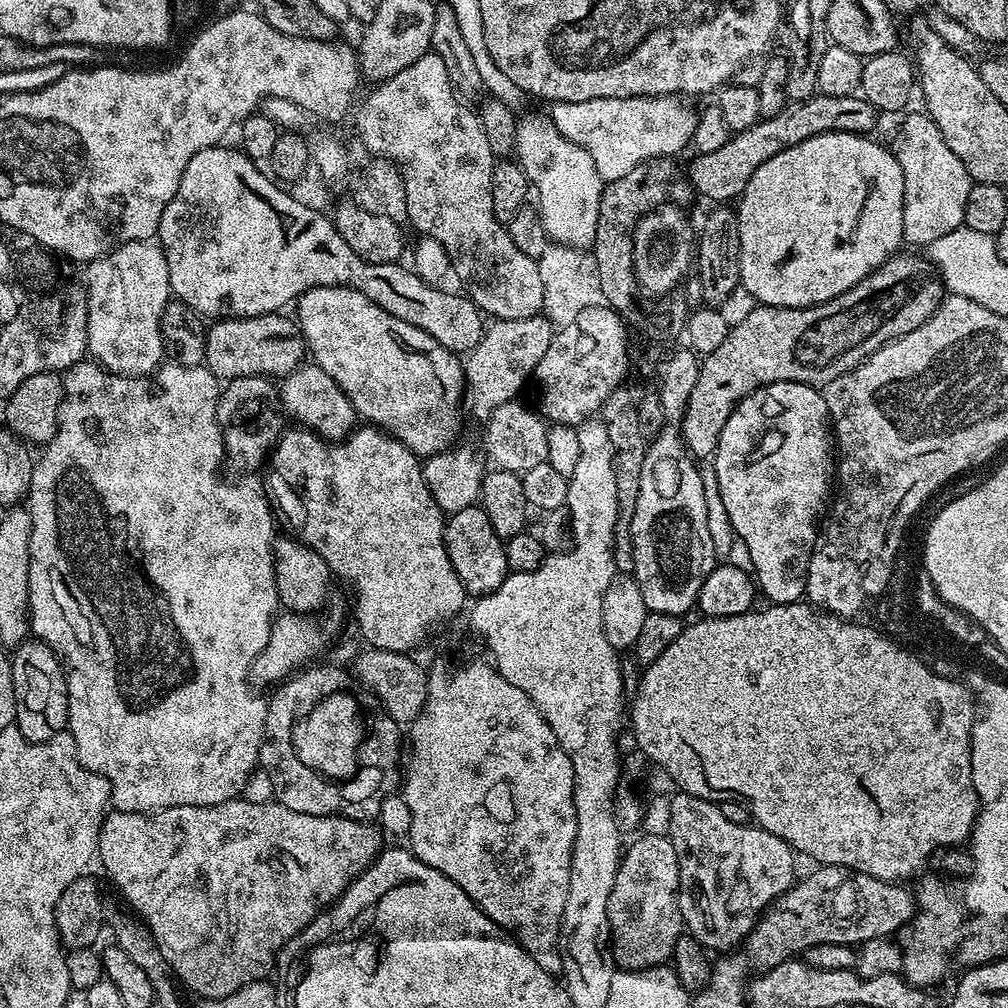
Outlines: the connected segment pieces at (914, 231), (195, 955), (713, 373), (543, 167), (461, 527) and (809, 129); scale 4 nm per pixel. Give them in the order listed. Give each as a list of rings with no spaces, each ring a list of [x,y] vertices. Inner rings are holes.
[[[923,111],[911,112],[903,117],[904,137],[900,140],[900,148],[895,149],[896,161],[902,166],[904,183],[902,230],[905,245],[927,246],[950,234],[950,230],[962,227],[966,214],[966,198],[970,198],[974,181],[962,158],[958,158],[958,154],[954,154],[950,146],[946,146],[931,116]]]
[[[237,798],[235,800],[227,800],[221,804],[215,804],[214,806],[174,806],[173,808],[161,808],[154,812],[117,812],[115,810],[109,811],[104,818],[104,824],[100,827],[100,846],[98,849],[98,860],[104,863],[104,868],[108,871],[110,879],[116,883],[116,888],[122,895],[128,899],[127,907],[131,909],[135,915],[139,916],[144,921],[144,925],[150,930],[150,934],[156,940],[156,948],[162,954],[162,958],[166,958],[169,968],[172,969],[173,977],[181,985],[184,984],[192,992],[197,992],[200,998],[204,1000],[217,1000],[218,998],[226,998],[230,994],[234,994],[238,990],[242,990],[242,986],[247,984],[253,984],[256,980],[264,980],[267,977],[267,972],[271,970],[276,964],[276,955],[287,946],[288,943],[295,941],[299,937],[300,932],[306,925],[311,922],[315,916],[319,916],[325,908],[333,905],[339,900],[340,896],[348,888],[349,882],[356,879],[382,851],[382,843],[380,844],[380,832],[375,828],[375,823],[368,820],[351,820],[345,816],[339,814],[333,814],[331,816],[315,816],[314,814],[302,814],[298,810],[293,808],[287,808],[278,803],[271,804],[255,804],[254,802],[246,802],[243,798]]]
[[[897,254],[889,258],[878,270],[874,270],[866,278],[862,278],[862,282],[858,282],[850,290],[846,290],[840,296],[830,298],[825,304],[815,304],[809,308],[769,308],[767,306],[756,306],[753,312],[739,324],[729,327],[728,337],[713,352],[703,357],[700,365],[700,373],[698,374],[698,382],[694,382],[694,391],[691,392],[688,399],[688,405],[684,411],[684,418],[680,421],[680,434],[684,438],[684,446],[688,449],[693,457],[700,456],[711,457],[718,446],[718,438],[722,426],[726,426],[726,418],[730,418],[730,414],[738,406],[738,402],[742,402],[742,398],[746,398],[757,388],[764,388],[768,384],[774,382],[798,382],[799,384],[810,384],[813,386],[823,386],[829,384],[831,380],[838,379],[842,374],[853,372],[863,360],[867,360],[869,356],[873,356],[883,344],[888,344],[891,340],[897,340],[899,336],[910,334],[910,330],[914,330],[918,326],[922,326],[922,322],[926,322],[936,313],[936,308],[946,295],[946,289],[931,263],[923,255],[920,256],[904,256],[905,254]]]
[[[522,116],[516,126],[515,157],[538,194],[536,202],[551,241],[577,250],[591,247],[597,232],[604,181],[588,151],[570,142],[547,116]]]
[[[473,506],[458,510],[447,517],[444,525],[444,543],[448,546],[448,557],[469,597],[479,598],[493,592],[508,576],[505,541],[490,526],[483,508]]]
[[[817,94],[813,96],[811,100],[797,103],[793,108],[796,109],[791,112],[791,107],[786,106],[778,114],[763,117],[757,124],[750,126],[750,130],[742,130],[741,132],[735,133],[725,144],[718,146],[718,150],[699,153],[699,155],[695,157],[697,160],[688,168],[688,176],[692,179],[693,186],[696,187],[706,199],[716,200],[712,202],[735,201],[746,190],[746,186],[750,182],[754,170],[758,170],[758,166],[762,166],[762,162],[770,162],[770,158],[774,158],[774,154],[782,154],[782,150],[786,150],[790,146],[798,146],[798,142],[802,142],[806,138],[814,138],[823,132],[871,133],[873,131],[871,128],[875,126],[876,119],[878,119],[876,109],[859,95],[822,96]]]

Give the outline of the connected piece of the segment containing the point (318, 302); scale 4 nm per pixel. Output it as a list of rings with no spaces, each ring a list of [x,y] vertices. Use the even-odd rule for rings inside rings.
[[[314,286],[299,297],[295,308],[294,316],[311,359],[338,382],[363,421],[403,442],[417,458],[443,453],[455,441],[460,430],[464,394],[464,368],[457,353],[446,350],[424,330],[387,314],[366,295],[349,286]]]

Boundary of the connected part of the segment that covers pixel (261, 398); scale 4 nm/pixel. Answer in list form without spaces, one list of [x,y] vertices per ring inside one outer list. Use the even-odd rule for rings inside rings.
[[[243,376],[237,380],[227,381],[223,385],[220,400],[216,403],[216,417],[221,430],[224,431],[224,451],[231,463],[233,460],[240,468],[256,468],[263,460],[265,463],[269,459],[270,453],[276,441],[279,440],[282,431],[282,425],[280,425],[281,413],[277,411],[277,408],[278,388],[269,377]]]

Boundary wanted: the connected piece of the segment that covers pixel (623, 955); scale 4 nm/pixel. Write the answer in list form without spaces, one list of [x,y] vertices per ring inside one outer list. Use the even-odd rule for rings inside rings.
[[[664,834],[639,836],[623,849],[608,903],[612,959],[617,969],[629,972],[671,961],[674,946],[685,931],[680,913],[680,867],[672,841]]]

